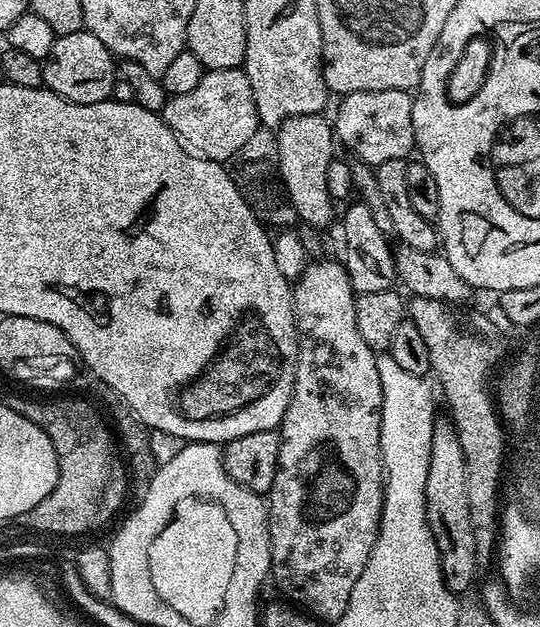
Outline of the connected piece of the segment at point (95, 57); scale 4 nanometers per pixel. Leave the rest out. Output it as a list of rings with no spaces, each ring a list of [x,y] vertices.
[[[86,29],[57,37],[54,49],[50,49],[42,66],[44,86],[61,95],[63,99],[90,105],[112,98],[112,90],[118,78],[117,60],[106,49],[106,45],[102,45],[102,41],[98,41],[98,37],[94,37]]]

